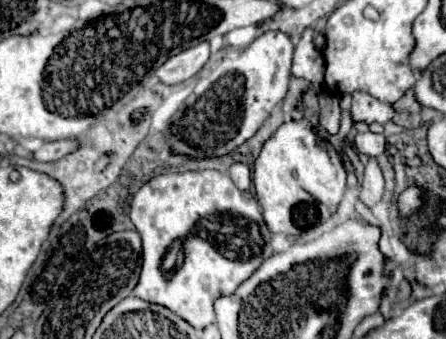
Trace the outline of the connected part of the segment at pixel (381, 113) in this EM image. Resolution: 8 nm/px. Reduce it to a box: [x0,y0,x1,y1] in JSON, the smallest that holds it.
[351,92,393,124]

